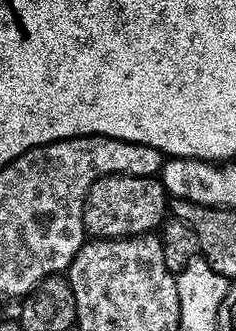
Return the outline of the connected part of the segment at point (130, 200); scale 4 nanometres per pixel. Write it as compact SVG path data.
M107 175L101 179L95 179L88 190L87 206L92 207L100 215L105 215L108 219L113 219L116 223L92 223L86 227L89 236L98 239L122 239L130 235L146 235L155 232L156 226L169 214L170 196L165 191L159 178L138 177L137 175Z

